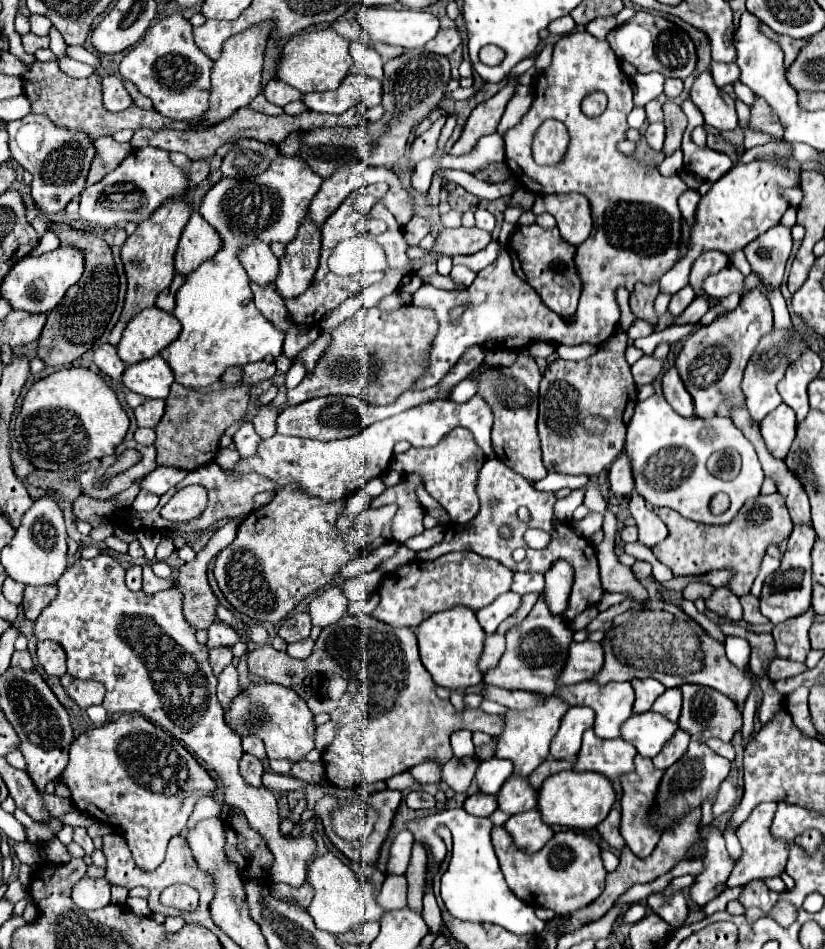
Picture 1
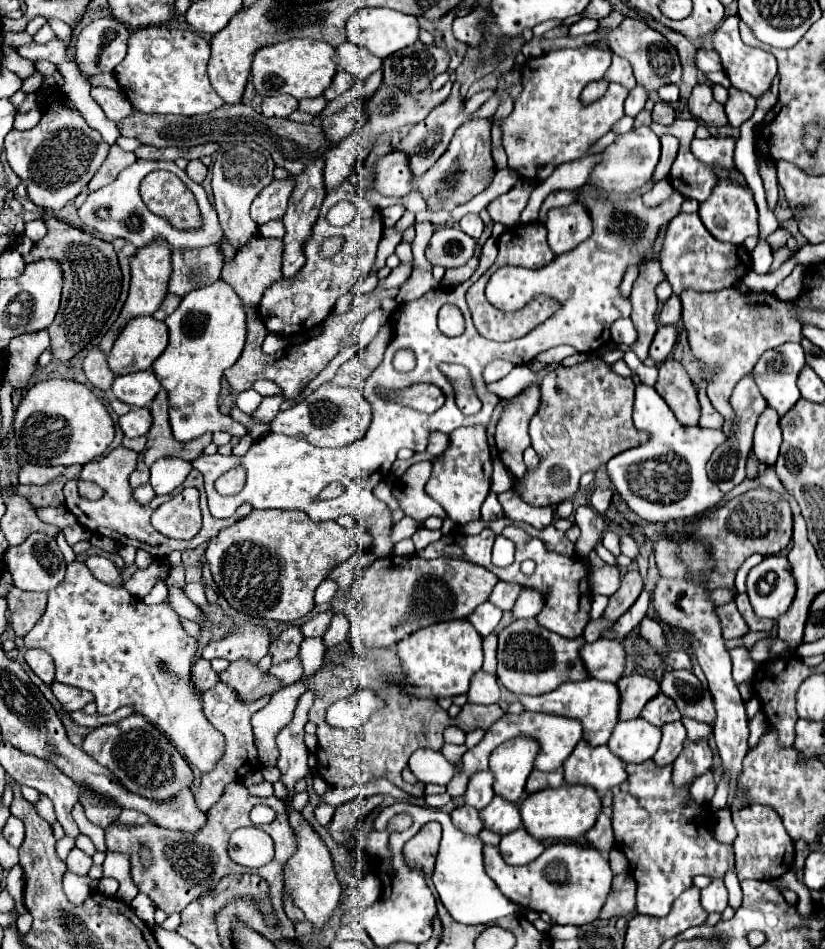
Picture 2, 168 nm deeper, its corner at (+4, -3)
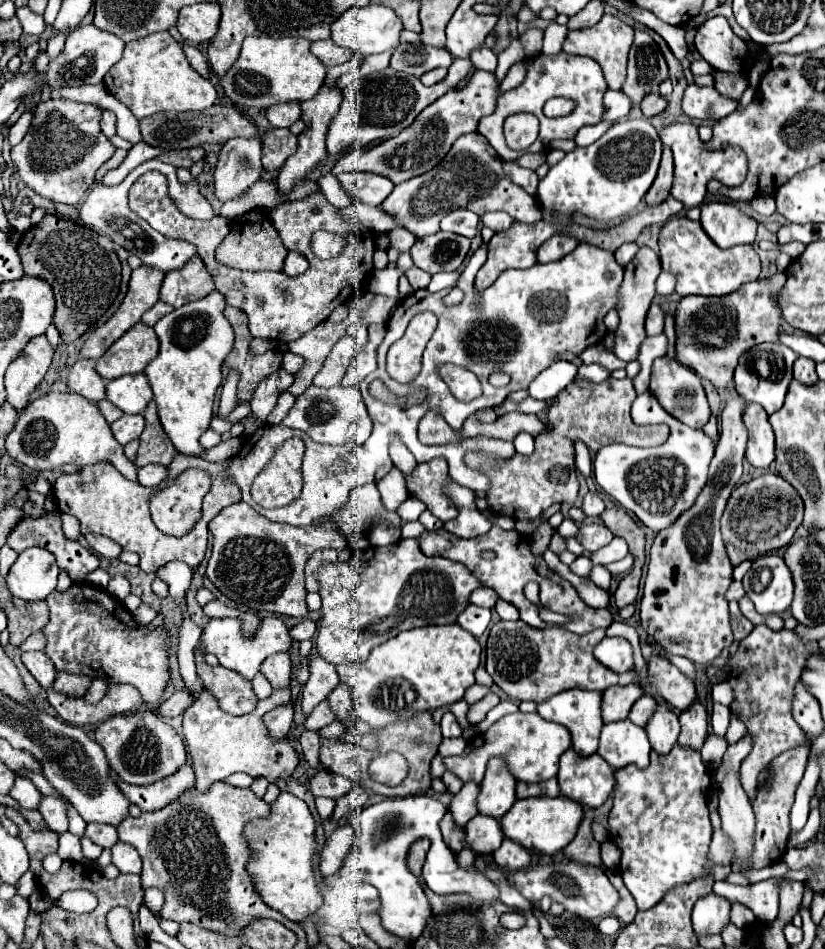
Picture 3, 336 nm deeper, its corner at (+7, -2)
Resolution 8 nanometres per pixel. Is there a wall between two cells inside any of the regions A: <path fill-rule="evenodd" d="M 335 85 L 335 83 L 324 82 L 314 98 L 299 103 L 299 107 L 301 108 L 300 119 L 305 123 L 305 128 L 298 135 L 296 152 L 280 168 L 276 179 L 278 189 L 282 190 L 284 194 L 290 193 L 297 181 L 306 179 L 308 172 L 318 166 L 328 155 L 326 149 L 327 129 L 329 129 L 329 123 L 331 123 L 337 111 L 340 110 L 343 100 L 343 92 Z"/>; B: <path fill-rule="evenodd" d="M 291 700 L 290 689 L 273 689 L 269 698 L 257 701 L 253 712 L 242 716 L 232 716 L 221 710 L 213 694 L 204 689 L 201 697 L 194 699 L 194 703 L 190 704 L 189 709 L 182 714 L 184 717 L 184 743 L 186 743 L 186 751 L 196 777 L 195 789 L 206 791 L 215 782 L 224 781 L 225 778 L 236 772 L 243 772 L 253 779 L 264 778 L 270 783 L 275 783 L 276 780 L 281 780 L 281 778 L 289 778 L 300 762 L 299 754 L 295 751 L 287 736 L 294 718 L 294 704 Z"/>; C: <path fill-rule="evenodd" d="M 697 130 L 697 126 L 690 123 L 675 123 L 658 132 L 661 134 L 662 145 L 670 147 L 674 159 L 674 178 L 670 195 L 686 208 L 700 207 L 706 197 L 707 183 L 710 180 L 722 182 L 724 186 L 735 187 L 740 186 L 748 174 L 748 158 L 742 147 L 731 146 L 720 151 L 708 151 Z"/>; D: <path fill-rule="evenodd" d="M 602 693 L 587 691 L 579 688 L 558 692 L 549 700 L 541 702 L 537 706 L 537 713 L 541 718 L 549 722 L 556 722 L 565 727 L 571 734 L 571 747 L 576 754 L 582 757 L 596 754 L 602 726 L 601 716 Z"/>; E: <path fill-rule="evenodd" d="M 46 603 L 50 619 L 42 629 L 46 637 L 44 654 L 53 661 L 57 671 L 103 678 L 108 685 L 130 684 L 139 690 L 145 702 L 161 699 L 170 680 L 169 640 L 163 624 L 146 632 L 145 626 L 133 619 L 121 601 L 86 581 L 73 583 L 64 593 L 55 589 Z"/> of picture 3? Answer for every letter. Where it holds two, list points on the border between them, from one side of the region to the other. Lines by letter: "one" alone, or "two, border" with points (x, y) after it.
A: one
B: two, border (291, 703), (279, 705), (263, 717), (271, 736), (276, 738), (286, 736)
C: one
D: one
E: one

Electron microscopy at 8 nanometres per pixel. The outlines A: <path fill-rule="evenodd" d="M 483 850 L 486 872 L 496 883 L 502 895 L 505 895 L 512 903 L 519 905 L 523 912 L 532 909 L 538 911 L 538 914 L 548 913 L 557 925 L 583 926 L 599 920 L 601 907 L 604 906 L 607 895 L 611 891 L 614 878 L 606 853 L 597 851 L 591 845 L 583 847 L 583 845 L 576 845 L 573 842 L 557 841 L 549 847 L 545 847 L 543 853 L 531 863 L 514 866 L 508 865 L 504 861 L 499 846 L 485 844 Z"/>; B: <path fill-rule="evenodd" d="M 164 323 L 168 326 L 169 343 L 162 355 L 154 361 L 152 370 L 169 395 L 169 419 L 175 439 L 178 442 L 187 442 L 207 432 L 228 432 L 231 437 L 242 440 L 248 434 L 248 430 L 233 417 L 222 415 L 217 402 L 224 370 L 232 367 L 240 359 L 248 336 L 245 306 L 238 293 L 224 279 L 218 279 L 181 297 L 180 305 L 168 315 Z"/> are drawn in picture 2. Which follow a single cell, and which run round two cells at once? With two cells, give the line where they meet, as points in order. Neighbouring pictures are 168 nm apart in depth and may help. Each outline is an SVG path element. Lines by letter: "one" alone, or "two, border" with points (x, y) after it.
A: one
B: one

